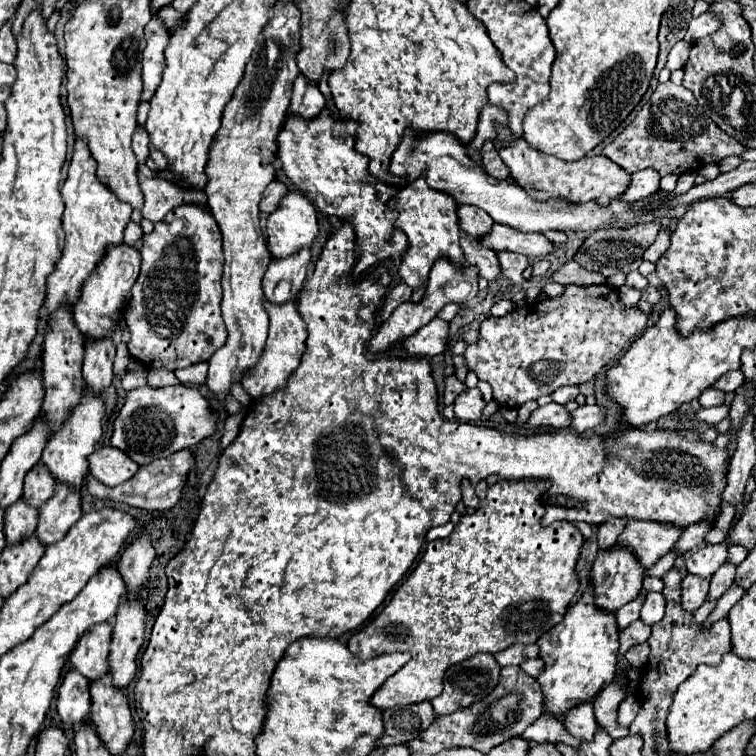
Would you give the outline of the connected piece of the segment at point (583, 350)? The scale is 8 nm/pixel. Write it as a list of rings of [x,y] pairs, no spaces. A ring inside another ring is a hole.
[[[608,284],[566,286],[566,292],[558,298],[532,302],[528,306],[512,310],[502,318],[486,318],[480,326],[480,340],[466,348],[464,358],[468,362],[468,368],[476,372],[480,380],[490,382],[494,400],[500,406],[518,408],[528,400],[538,400],[540,396],[552,394],[560,386],[578,386],[594,380],[622,354],[622,350],[626,350],[626,344],[644,330],[646,320],[648,316],[638,308],[624,308],[618,298],[618,290],[610,288]]]

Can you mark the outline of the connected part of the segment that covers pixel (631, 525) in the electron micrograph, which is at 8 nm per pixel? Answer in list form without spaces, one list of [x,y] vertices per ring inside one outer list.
[[[630,520],[618,536],[618,544],[628,546],[638,556],[644,568],[654,566],[682,536],[684,528],[666,526],[664,522]]]

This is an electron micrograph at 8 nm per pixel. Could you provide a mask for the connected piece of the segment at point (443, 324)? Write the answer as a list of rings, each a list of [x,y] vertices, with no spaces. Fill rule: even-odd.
[[[432,318],[424,328],[420,328],[416,334],[412,334],[404,348],[408,350],[408,354],[416,354],[416,356],[436,356],[442,354],[446,348],[446,340],[448,340],[448,330],[450,324],[442,318]]]

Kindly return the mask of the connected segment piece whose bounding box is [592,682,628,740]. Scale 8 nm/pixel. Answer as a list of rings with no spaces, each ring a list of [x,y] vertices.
[[[612,682],[608,684],[598,698],[592,702],[594,704],[594,716],[598,724],[614,738],[623,738],[628,736],[628,730],[616,724],[616,714],[618,714],[618,704],[624,700],[624,684]]]

